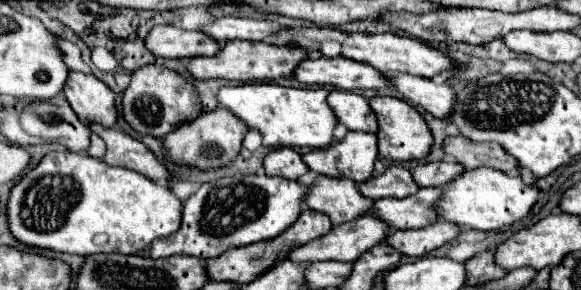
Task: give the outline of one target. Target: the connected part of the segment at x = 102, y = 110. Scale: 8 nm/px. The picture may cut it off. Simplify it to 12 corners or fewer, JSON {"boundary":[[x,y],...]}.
{"boundary":[[70,70],[62,92],[82,122],[116,124],[114,94]]}

